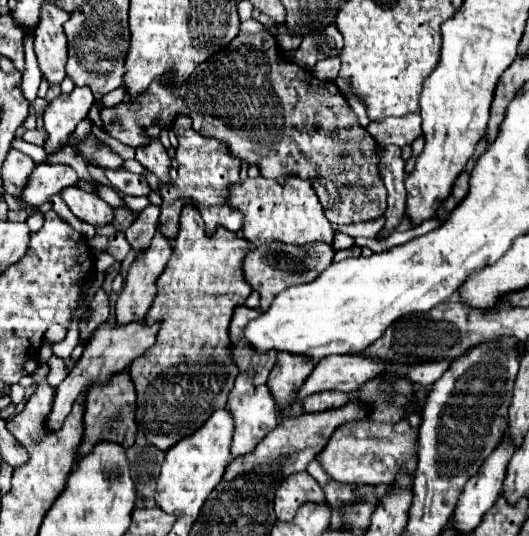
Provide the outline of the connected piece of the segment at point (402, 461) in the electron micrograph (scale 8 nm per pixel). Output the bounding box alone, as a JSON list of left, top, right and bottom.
[316,419,418,483]

